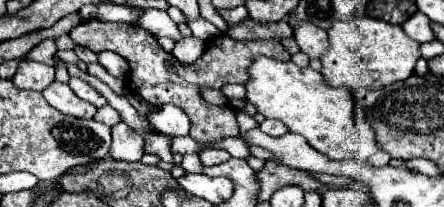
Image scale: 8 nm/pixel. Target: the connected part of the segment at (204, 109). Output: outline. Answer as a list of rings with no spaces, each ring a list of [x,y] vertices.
[[[98,19],[80,23],[70,31],[70,37],[74,39],[74,43],[88,47],[96,54],[102,51],[113,51],[122,55],[130,65],[130,89],[150,105],[172,103],[180,107],[190,119],[190,137],[198,143],[214,143],[224,137],[238,137],[240,133],[234,117],[234,109],[230,109],[228,105],[222,105],[222,107],[208,105],[200,97],[202,88],[220,89],[226,83],[246,83],[248,65],[260,55],[266,55],[278,61],[290,59],[288,51],[276,39],[258,39],[258,41],[246,43],[246,41],[236,41],[236,39],[230,39],[228,35],[222,35],[208,45],[206,53],[195,63],[182,65],[180,61],[174,59],[172,53],[166,53],[164,49],[160,49],[156,37],[150,35],[148,31],[128,23],[102,23]]]

